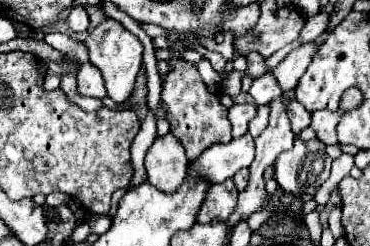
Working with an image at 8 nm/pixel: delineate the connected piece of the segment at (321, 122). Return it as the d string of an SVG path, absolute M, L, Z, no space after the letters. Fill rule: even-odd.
M313 111L311 113L311 129L317 133L317 137L325 145L337 143L337 135L335 135L337 123L339 123L339 113L331 113L331 111Z

